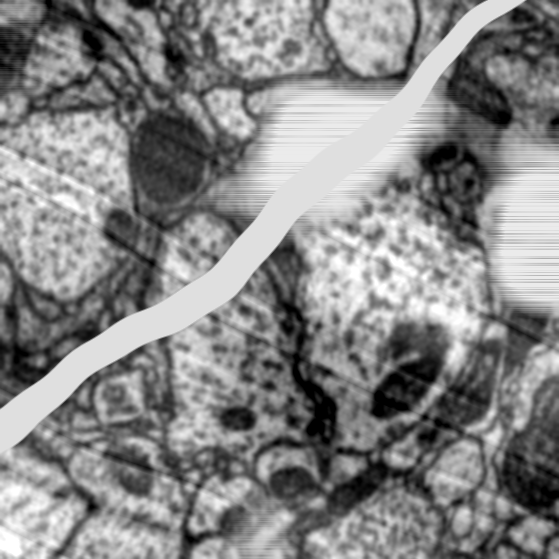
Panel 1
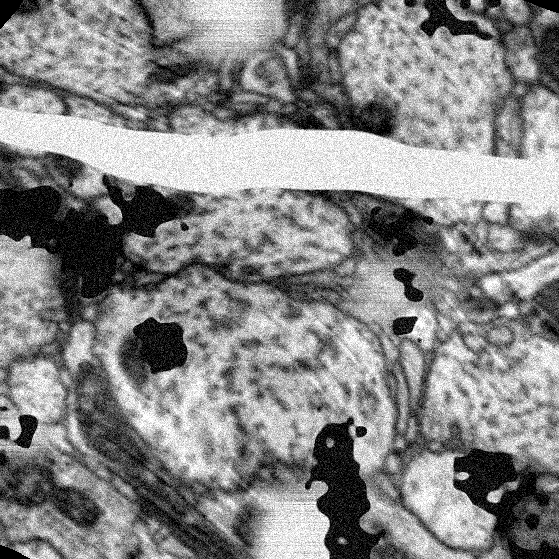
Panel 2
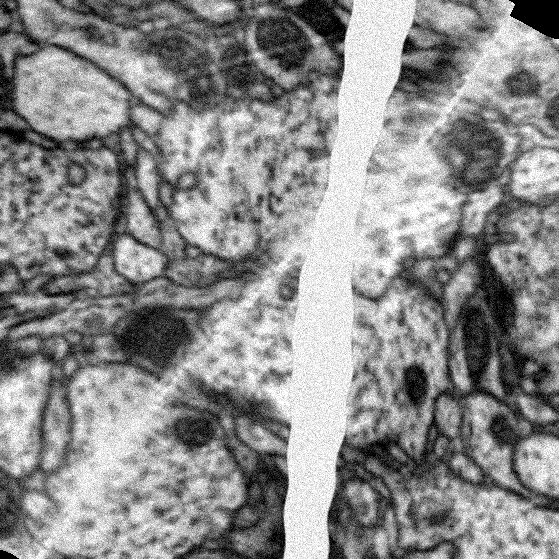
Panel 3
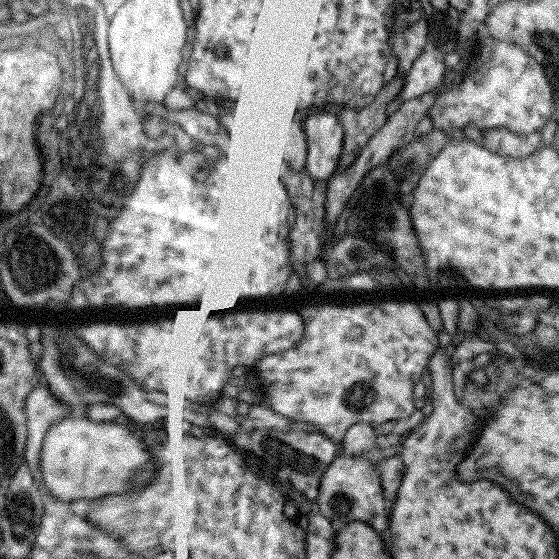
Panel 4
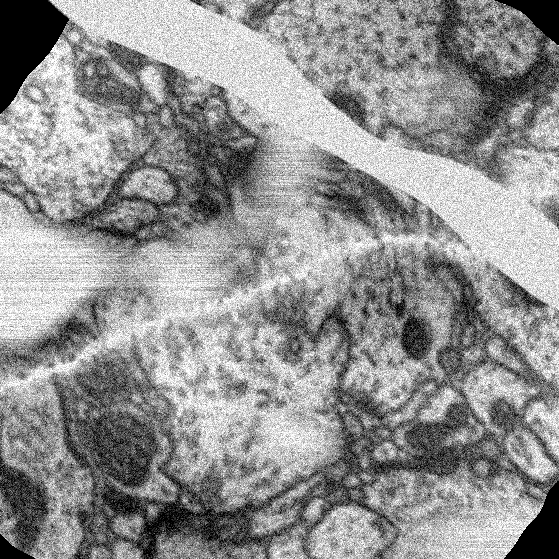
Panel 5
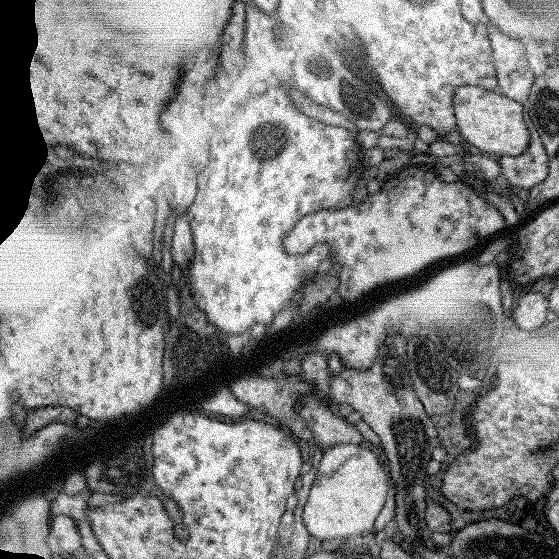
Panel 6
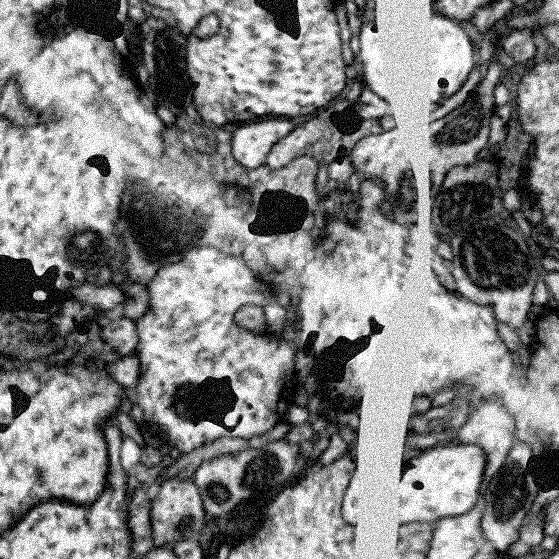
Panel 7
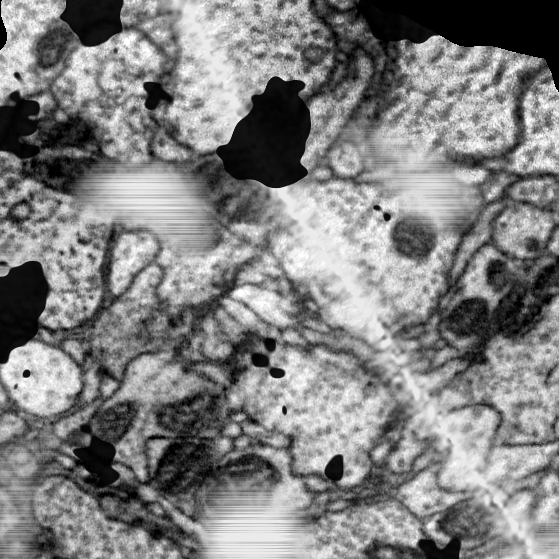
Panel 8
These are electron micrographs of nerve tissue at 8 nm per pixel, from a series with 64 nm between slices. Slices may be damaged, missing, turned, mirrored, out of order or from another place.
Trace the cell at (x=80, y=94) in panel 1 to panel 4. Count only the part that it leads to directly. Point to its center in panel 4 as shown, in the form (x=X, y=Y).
(x=503, y=141)

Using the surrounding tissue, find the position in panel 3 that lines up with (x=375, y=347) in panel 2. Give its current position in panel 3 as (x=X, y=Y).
(x=187, y=232)

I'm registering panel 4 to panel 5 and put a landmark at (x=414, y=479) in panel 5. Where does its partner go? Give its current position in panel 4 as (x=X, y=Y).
(x=232, y=463)

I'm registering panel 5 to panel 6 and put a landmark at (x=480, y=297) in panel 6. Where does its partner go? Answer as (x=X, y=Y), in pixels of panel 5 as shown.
(x=156, y=480)

